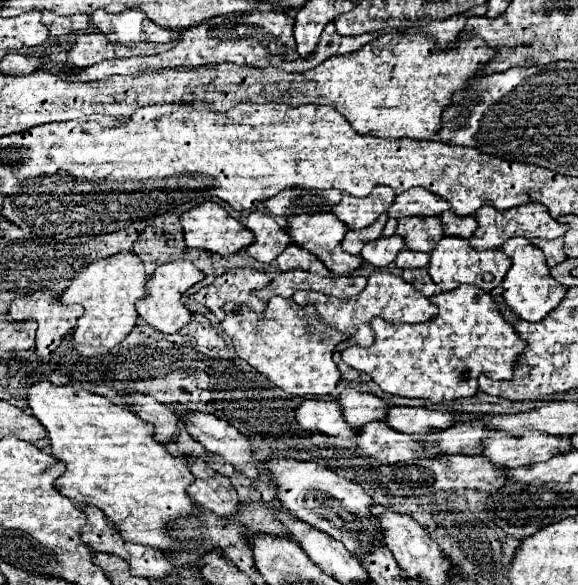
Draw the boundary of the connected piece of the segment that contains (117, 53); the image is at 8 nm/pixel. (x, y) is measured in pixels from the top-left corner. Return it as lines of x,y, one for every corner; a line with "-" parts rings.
81,34
73,44
73,48
69,50
67,64
75,68
89,68
101,60
127,58
133,54
135,54
135,48
113,44
103,34

